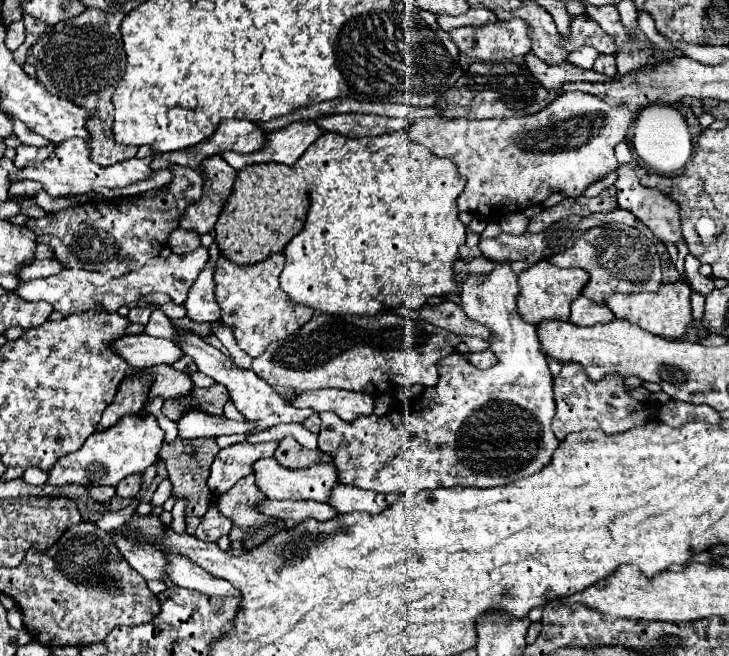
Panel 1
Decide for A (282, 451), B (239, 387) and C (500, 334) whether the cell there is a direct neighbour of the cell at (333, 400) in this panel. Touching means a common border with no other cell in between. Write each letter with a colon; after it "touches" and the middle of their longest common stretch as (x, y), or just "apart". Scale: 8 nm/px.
A: apart
B: touches (300, 407)
C: touches (345, 419)

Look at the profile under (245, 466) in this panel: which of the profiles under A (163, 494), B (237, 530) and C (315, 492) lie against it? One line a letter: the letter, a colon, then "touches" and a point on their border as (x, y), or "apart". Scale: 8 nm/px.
A: apart
B: touches (233, 484)
C: touches (260, 459)

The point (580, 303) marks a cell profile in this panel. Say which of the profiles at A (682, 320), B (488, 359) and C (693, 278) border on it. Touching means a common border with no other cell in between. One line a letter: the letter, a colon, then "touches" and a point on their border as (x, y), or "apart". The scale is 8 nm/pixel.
A: touches (609, 309)
B: apart
C: apart

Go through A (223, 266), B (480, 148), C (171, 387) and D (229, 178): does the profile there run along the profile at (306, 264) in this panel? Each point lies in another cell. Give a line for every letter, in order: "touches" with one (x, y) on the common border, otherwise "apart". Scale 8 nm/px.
A: touches (278, 279)
B: touches (443, 157)
C: apart
D: touches (227, 201)

